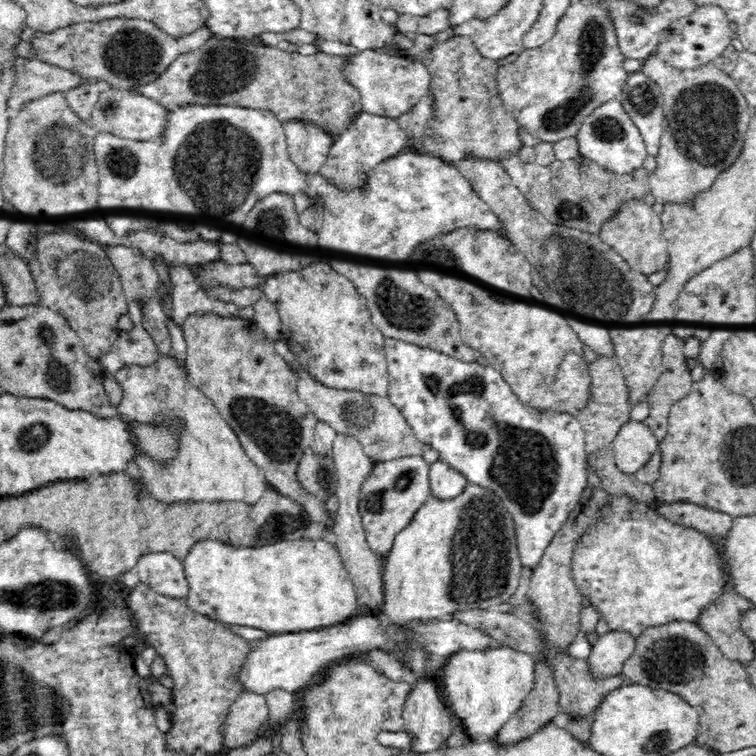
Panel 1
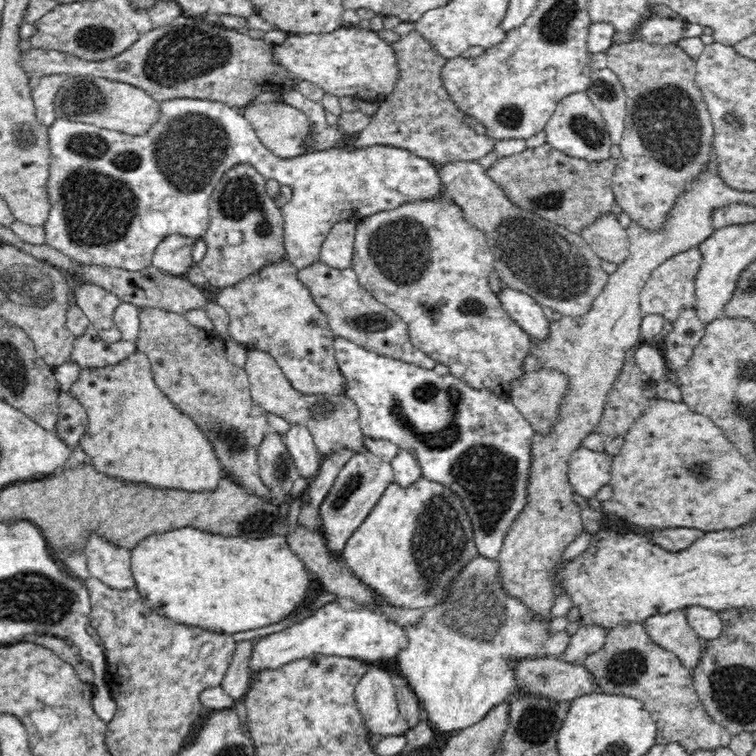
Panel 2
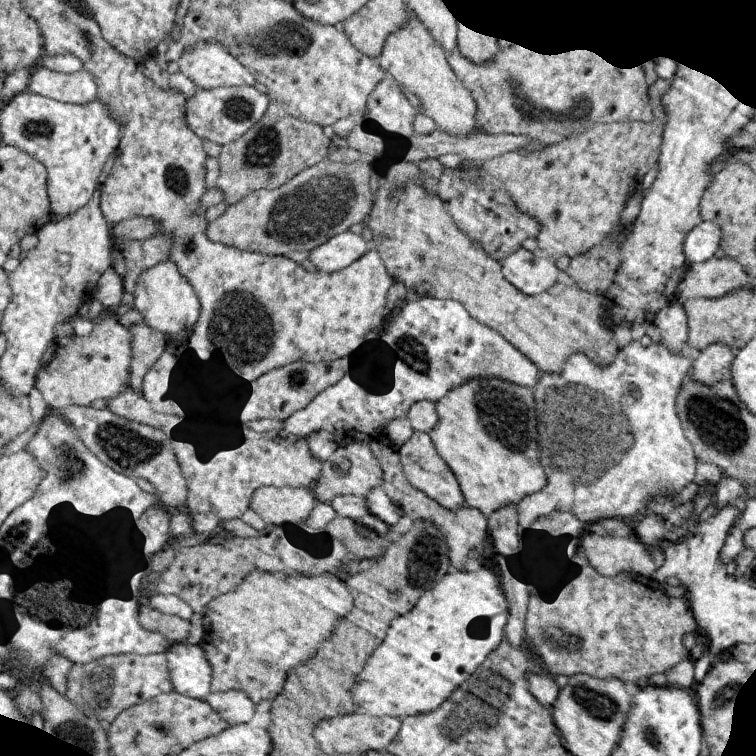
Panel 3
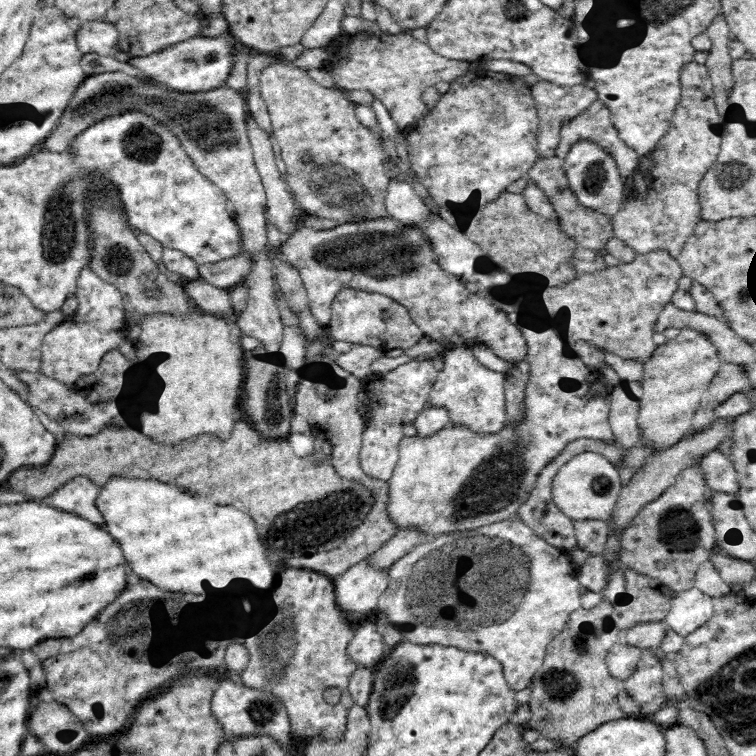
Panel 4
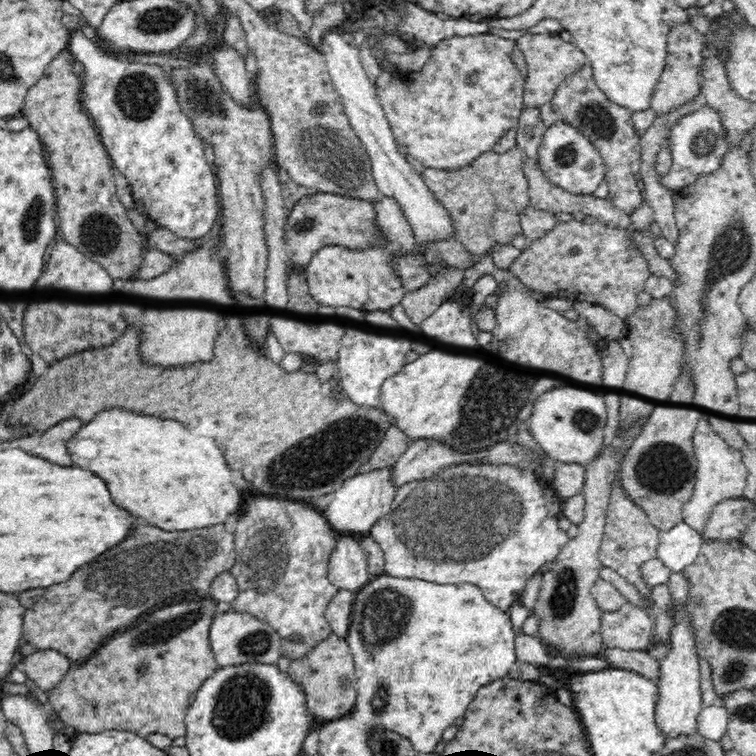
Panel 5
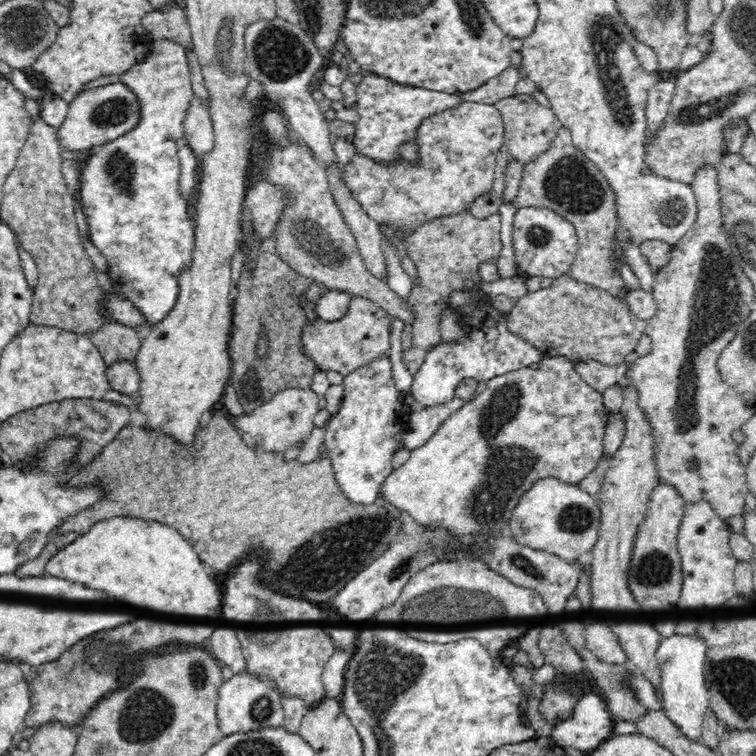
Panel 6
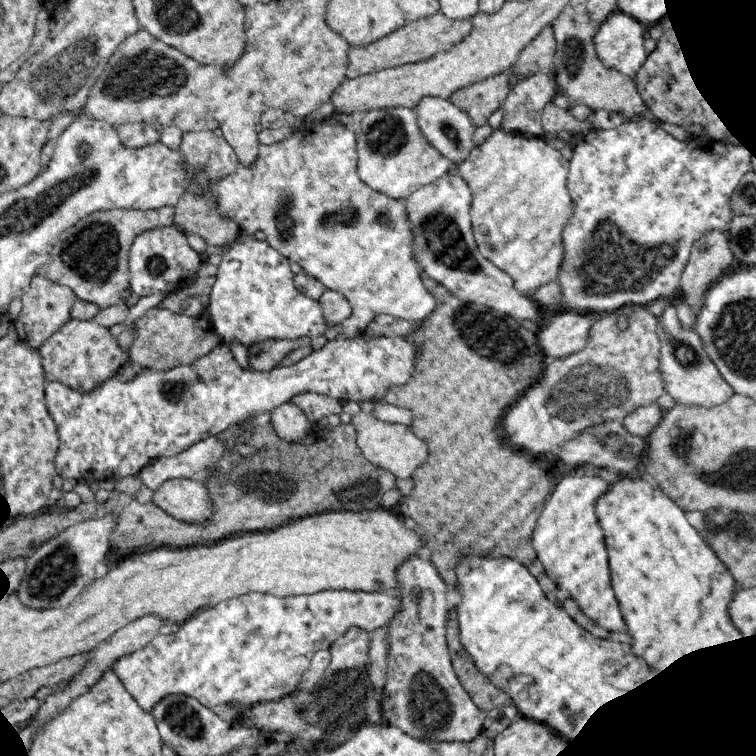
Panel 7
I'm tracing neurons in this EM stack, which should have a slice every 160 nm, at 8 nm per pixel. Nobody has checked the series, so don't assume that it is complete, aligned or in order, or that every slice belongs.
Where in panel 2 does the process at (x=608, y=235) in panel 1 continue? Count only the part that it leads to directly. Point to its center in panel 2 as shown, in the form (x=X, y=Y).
(x=606, y=236)

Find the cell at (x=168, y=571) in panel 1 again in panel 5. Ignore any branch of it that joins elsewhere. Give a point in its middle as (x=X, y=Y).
(x=51, y=445)

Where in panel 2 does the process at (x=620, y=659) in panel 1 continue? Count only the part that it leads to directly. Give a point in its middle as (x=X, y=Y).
(x=588, y=640)

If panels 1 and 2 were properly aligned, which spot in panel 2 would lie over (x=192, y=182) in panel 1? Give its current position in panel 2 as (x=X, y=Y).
(x=159, y=161)

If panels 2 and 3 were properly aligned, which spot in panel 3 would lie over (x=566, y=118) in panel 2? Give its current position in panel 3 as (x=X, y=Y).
(x=207, y=118)

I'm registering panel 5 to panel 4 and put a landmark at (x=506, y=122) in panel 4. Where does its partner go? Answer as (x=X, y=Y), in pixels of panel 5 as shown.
(x=489, y=81)

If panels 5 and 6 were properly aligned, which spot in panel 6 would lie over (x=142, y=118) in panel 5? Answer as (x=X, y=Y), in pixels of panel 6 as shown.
(x=122, y=203)

